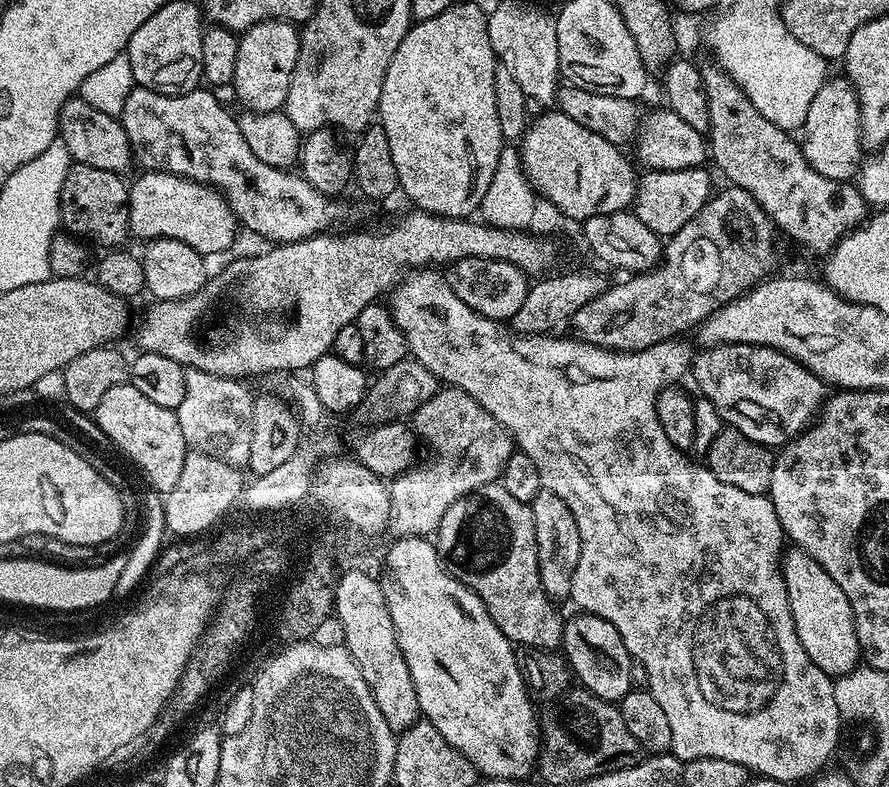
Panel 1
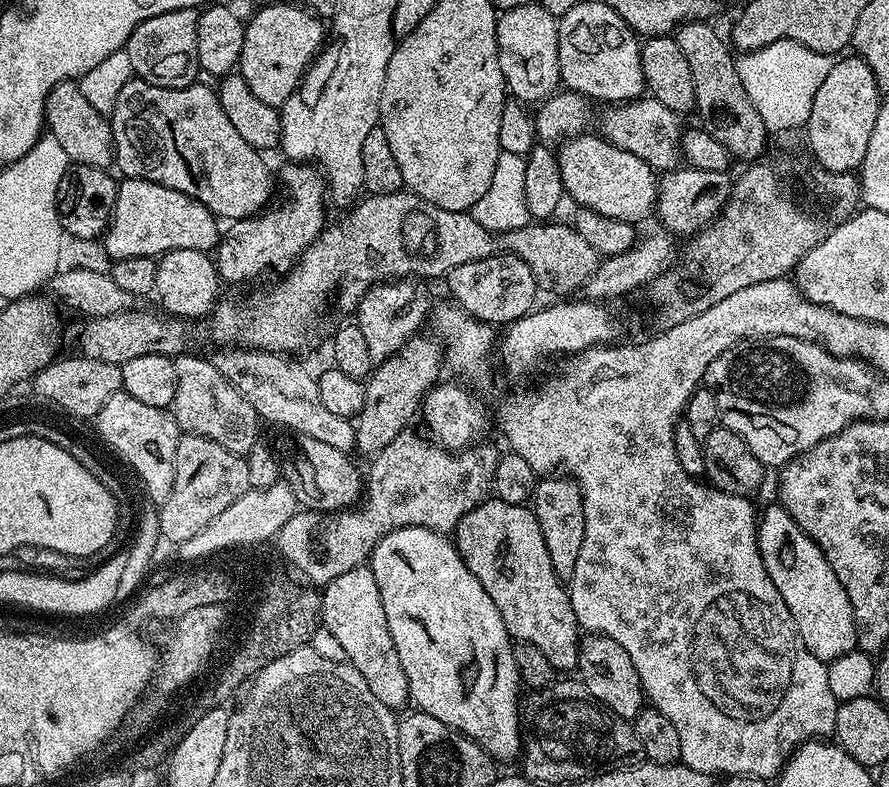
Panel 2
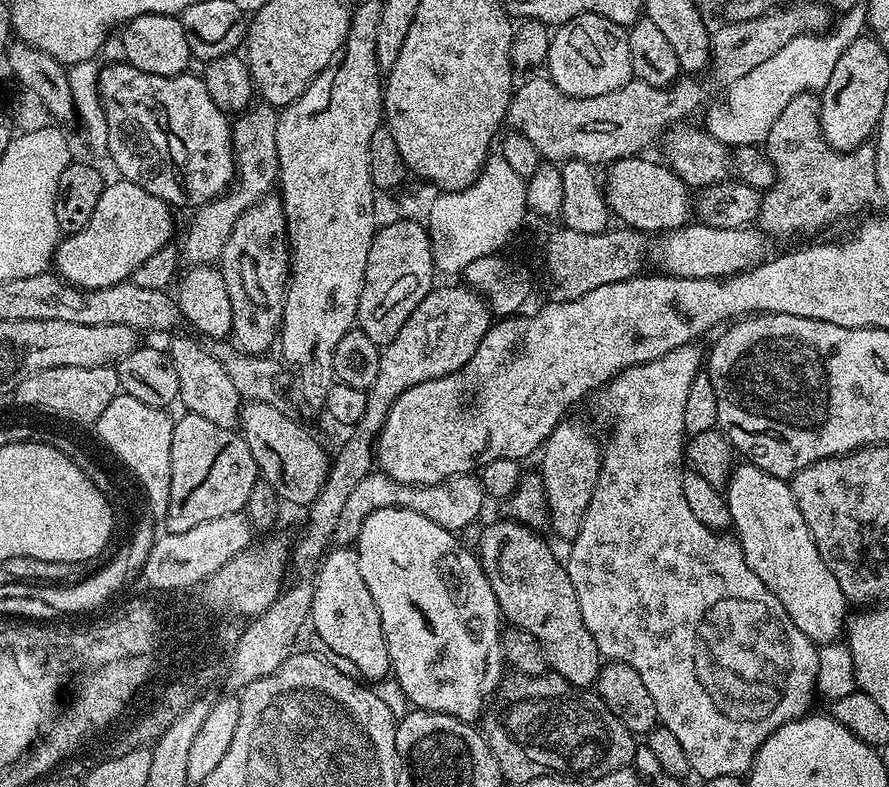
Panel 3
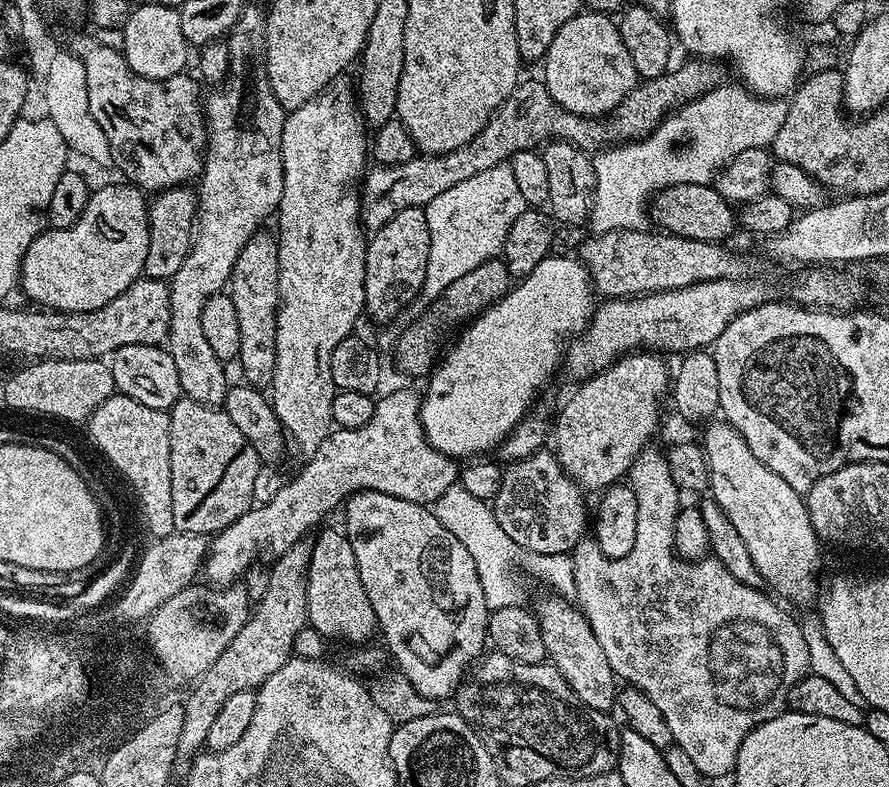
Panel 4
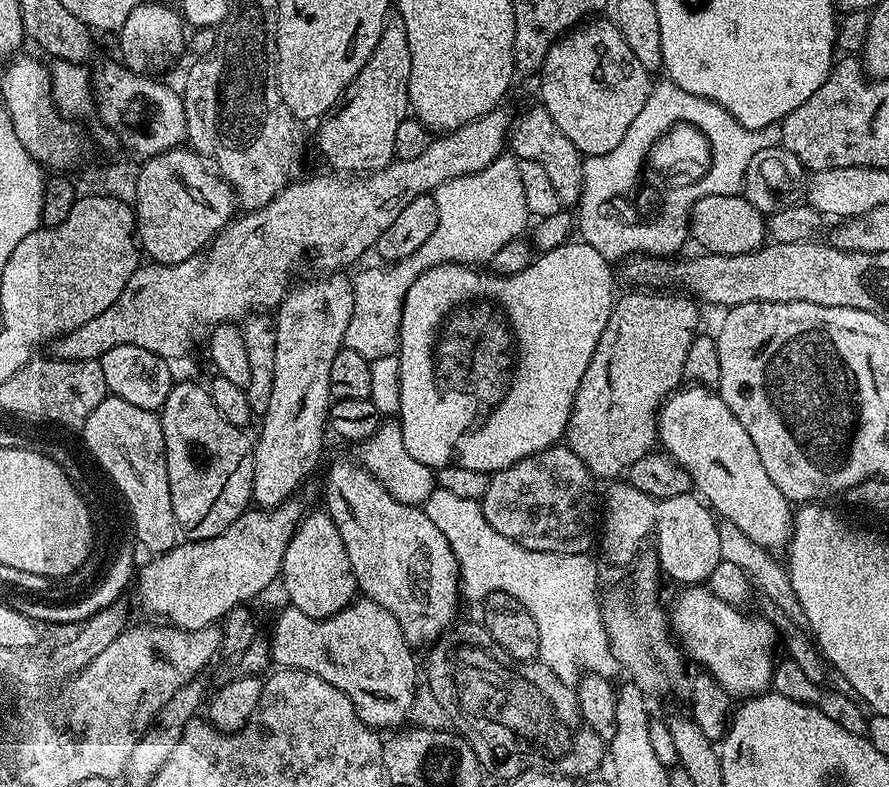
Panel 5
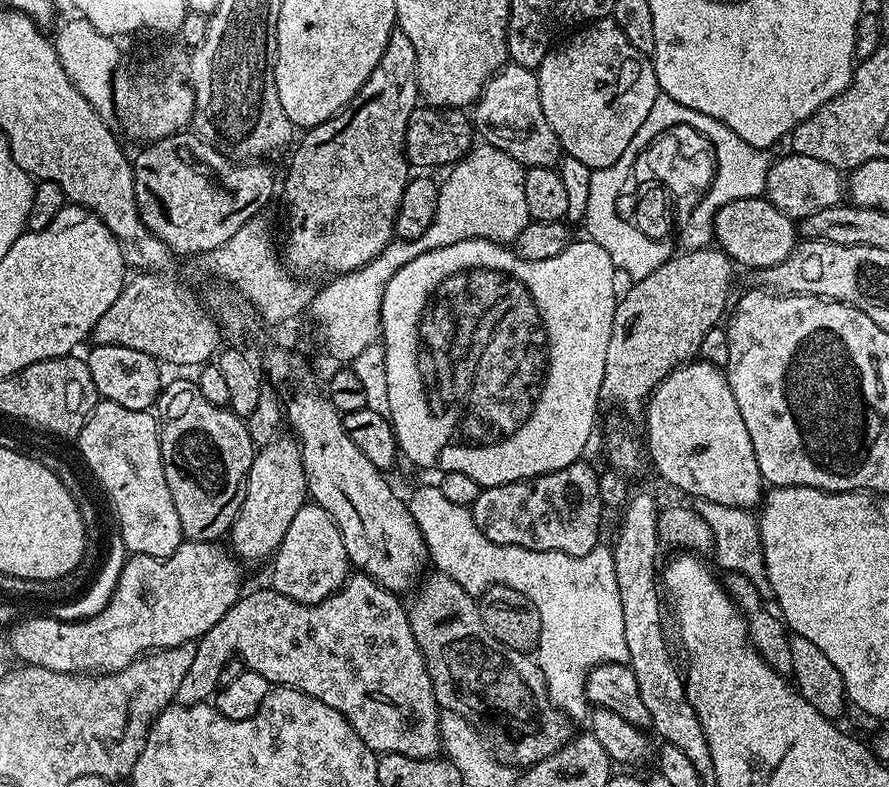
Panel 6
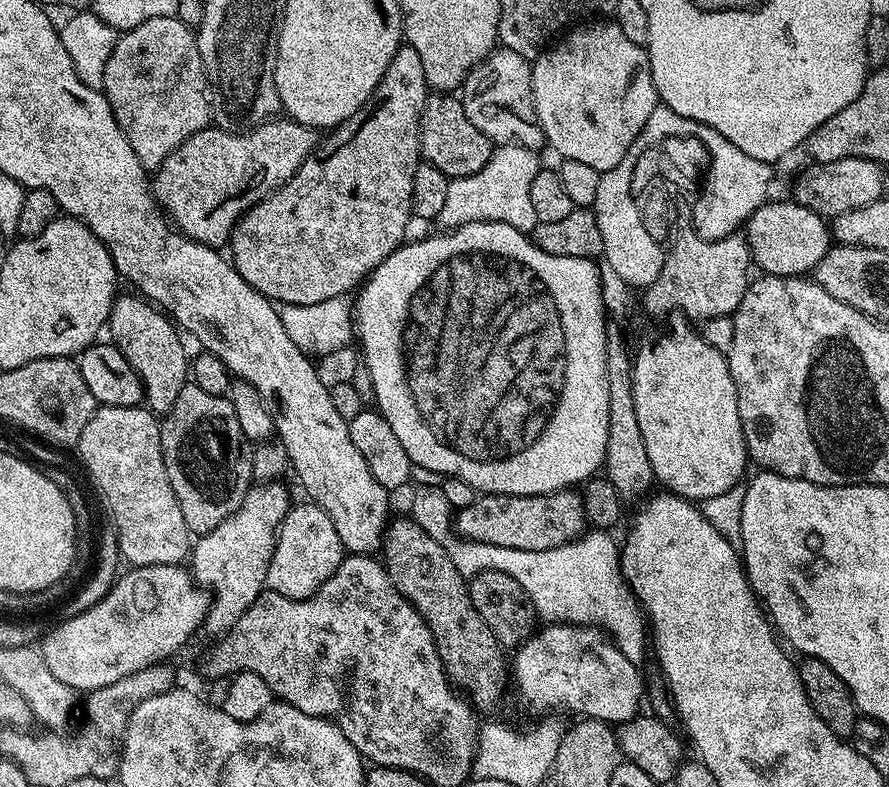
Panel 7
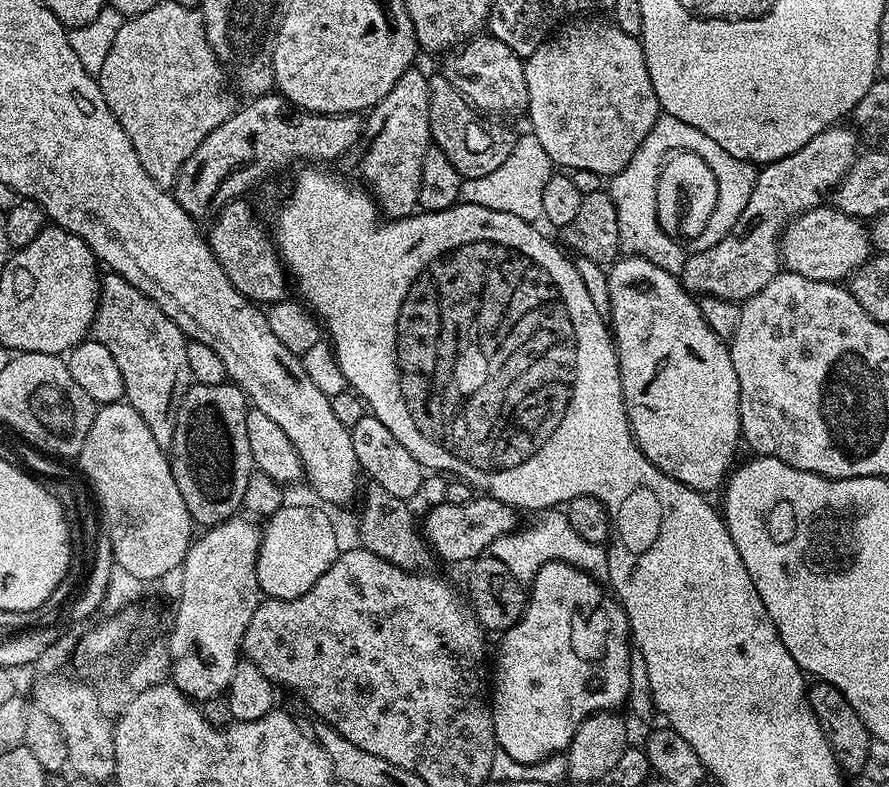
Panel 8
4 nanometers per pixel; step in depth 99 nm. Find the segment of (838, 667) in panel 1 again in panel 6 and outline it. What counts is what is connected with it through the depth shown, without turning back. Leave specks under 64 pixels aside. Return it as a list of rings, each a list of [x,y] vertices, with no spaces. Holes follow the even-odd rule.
[[[699,358],[680,365],[652,391],[652,395],[646,401],[646,411],[643,413],[643,416],[644,428],[648,431],[648,444],[646,440],[647,459],[652,459],[652,464],[656,467],[657,474],[666,483],[673,484],[678,491],[685,492],[686,495],[692,496],[691,498],[709,500],[710,502],[722,502],[722,506],[738,506],[739,508],[752,510],[761,503],[766,491],[766,485],[758,470],[758,458],[754,458],[754,442],[750,442],[750,434],[746,431],[746,422],[742,422],[742,414],[738,410],[738,402],[734,402],[734,394],[728,385],[727,375],[721,369],[715,368],[713,364],[707,364],[705,360]]]

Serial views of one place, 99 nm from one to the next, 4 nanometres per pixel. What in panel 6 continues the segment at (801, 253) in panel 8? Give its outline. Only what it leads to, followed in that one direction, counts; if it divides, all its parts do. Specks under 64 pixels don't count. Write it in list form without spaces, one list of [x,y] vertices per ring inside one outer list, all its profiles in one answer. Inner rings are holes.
[[[763,195],[726,202],[712,220],[715,247],[725,252],[733,265],[751,270],[776,266],[796,249],[798,224],[792,217],[782,214]]]

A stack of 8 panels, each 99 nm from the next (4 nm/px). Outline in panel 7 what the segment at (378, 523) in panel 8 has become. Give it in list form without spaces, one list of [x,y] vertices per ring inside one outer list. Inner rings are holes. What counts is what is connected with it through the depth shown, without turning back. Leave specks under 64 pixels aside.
[[[410,518],[393,519],[384,529],[383,552],[382,563],[388,572],[388,577],[392,579],[396,589],[415,606],[420,617],[428,623],[428,629],[432,632],[436,649],[442,658],[442,666],[446,670],[449,681],[465,693],[472,692],[470,700],[477,709],[483,710],[483,708],[490,707],[491,704],[498,703],[504,687],[507,684],[509,687],[510,684],[510,664],[506,656],[504,660],[505,649],[494,638],[490,626],[486,626],[486,622],[482,622],[478,610],[474,610],[474,602],[470,602],[468,593],[469,581],[458,570],[458,566],[454,566],[454,562],[450,562],[443,543],[430,538],[430,534],[426,534],[426,530],[422,530],[422,526],[418,526],[418,522],[414,522]]]

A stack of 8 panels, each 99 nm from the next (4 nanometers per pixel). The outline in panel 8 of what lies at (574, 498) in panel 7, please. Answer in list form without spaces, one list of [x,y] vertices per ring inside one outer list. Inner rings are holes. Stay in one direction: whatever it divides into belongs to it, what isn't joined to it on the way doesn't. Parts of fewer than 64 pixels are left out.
[[[483,494],[477,495],[470,502],[434,504],[427,510],[429,512],[425,514],[424,520],[422,516],[424,539],[439,559],[441,556],[452,564],[463,565],[478,556],[485,555],[499,536],[505,536],[507,532],[517,527],[517,509],[510,507],[506,502]]]

